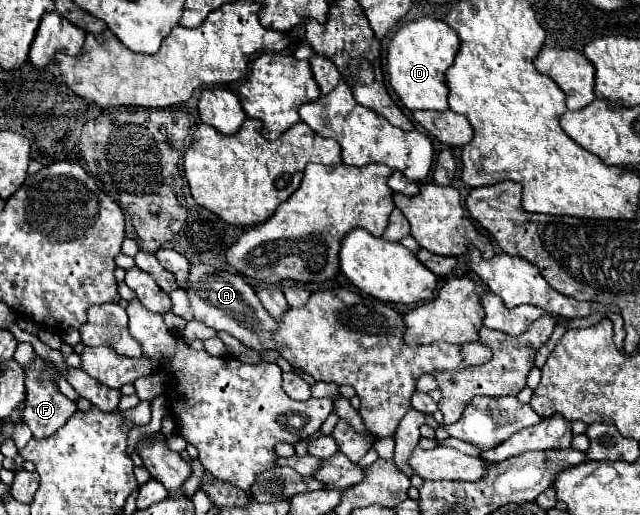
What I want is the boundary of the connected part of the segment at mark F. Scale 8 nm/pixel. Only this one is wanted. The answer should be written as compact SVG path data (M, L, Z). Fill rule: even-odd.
M35 356L35 360L31 362L29 368L25 368L25 384L27 384L27 398L25 398L25 406L21 410L21 422L25 422L29 426L29 430L33 432L33 438L43 440L47 438L47 434L55 434L75 412L77 412L77 404L71 402L67 396L63 396L57 388L55 380L43 380L41 374L45 370L53 368L57 376L63 376L63 370L53 366L49 360Z

